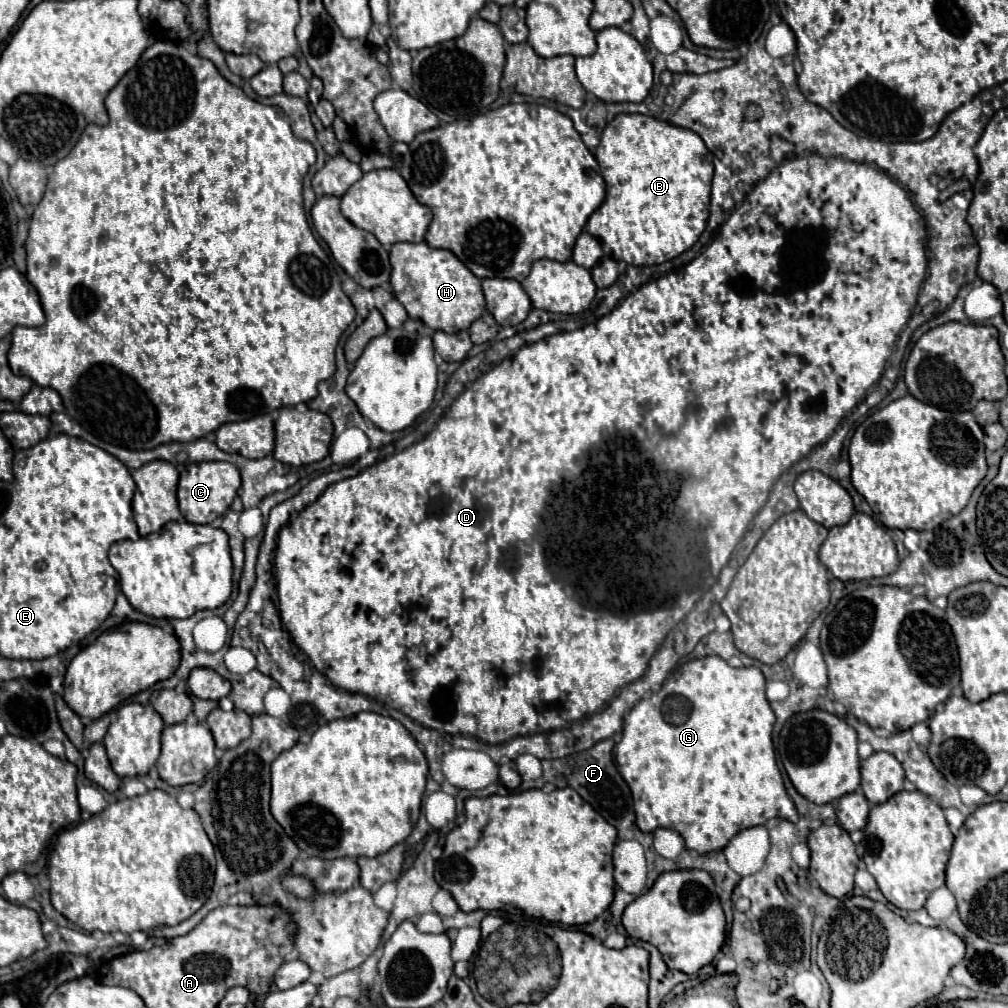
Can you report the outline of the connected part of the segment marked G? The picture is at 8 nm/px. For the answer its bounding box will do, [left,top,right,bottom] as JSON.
[615,655,797,853]

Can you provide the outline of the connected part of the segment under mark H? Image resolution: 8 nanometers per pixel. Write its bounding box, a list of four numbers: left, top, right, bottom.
[391,241,485,333]

